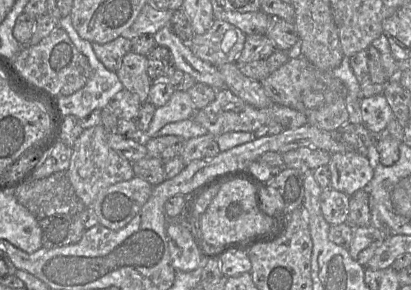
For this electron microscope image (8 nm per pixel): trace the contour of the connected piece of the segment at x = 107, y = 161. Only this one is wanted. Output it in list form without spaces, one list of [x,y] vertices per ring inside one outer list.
[[[102,124],[84,129],[75,140],[66,173],[76,195],[86,207],[92,204],[101,190],[135,176],[132,163],[108,146],[107,131]]]

